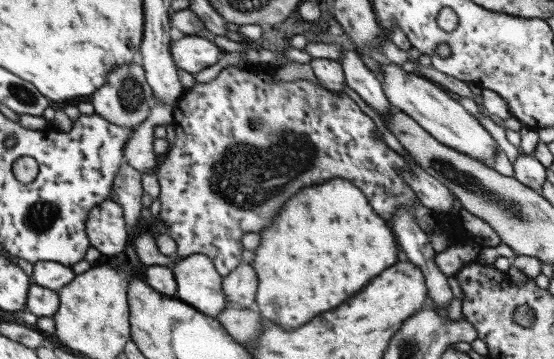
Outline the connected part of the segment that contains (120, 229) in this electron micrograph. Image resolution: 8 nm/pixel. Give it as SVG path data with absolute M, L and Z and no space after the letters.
M111 197L93 207L85 221L85 233L89 237L91 247L99 251L103 257L119 255L127 243L131 243L123 207Z

